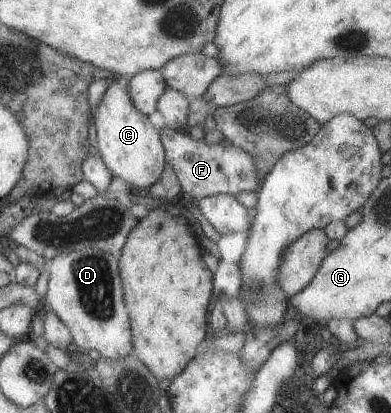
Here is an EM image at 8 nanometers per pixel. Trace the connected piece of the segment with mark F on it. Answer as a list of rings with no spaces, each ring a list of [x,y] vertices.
[[[163,126],[158,134],[166,164],[173,170],[180,192],[193,197],[194,201],[219,194],[233,197],[243,192],[257,194],[262,176],[256,172],[252,157],[247,151],[226,141],[209,144],[203,139],[193,140],[187,132],[175,131],[167,126]]]

